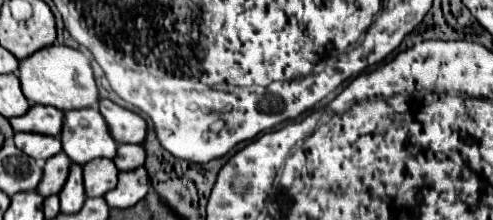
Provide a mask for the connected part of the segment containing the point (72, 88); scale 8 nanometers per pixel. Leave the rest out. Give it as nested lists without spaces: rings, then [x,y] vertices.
[[[53,44],[35,52],[31,58],[23,58],[19,64],[19,80],[21,80],[23,94],[31,104],[55,106],[67,112],[67,110],[91,108],[97,106],[99,102],[99,90],[87,56],[69,46]]]

